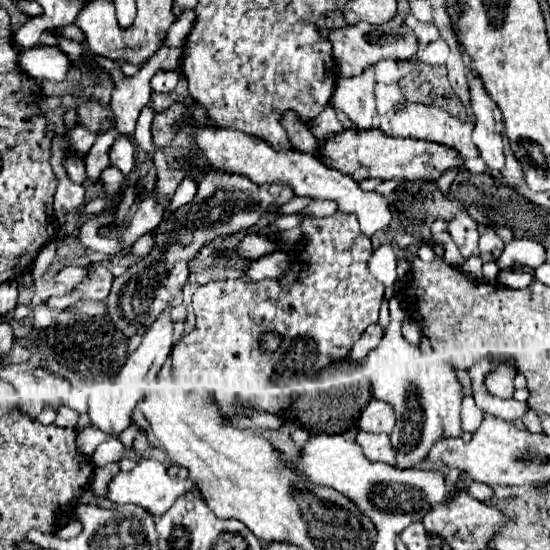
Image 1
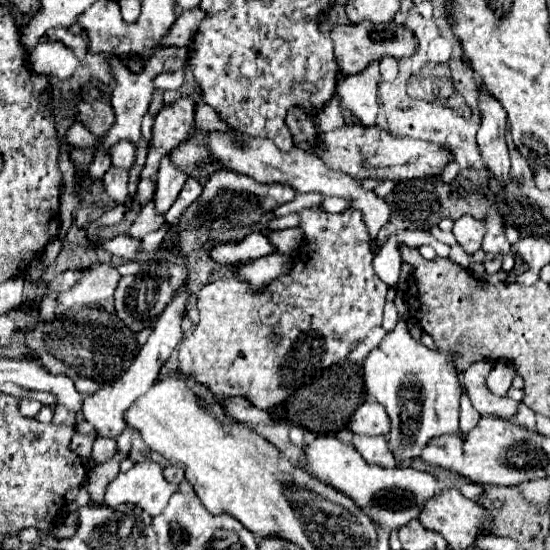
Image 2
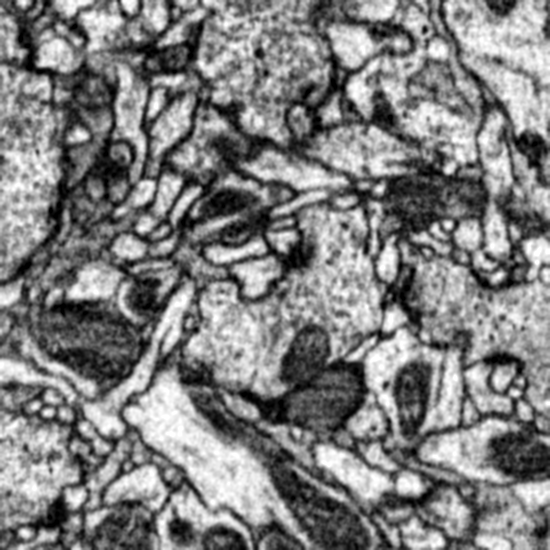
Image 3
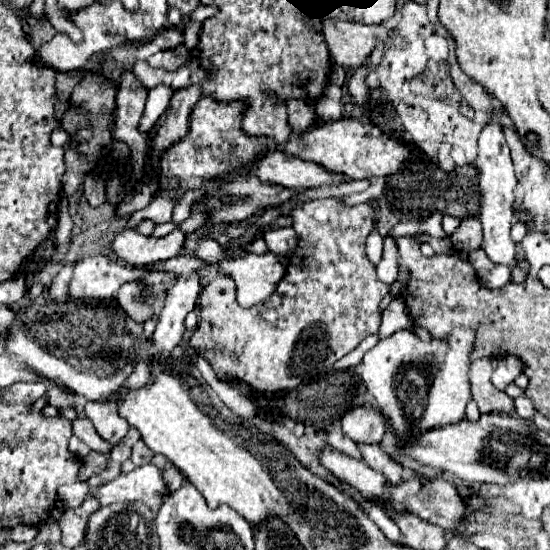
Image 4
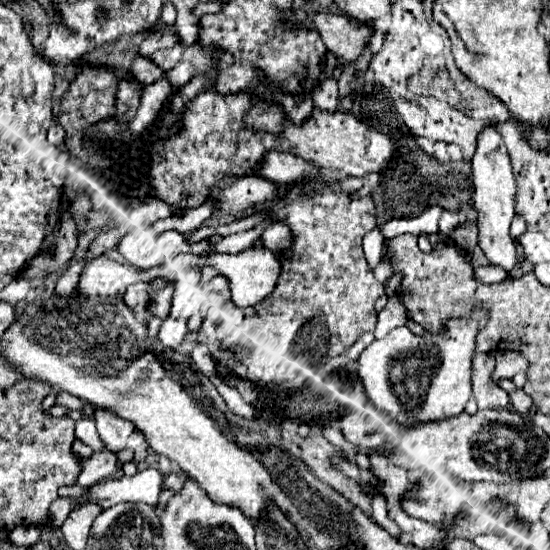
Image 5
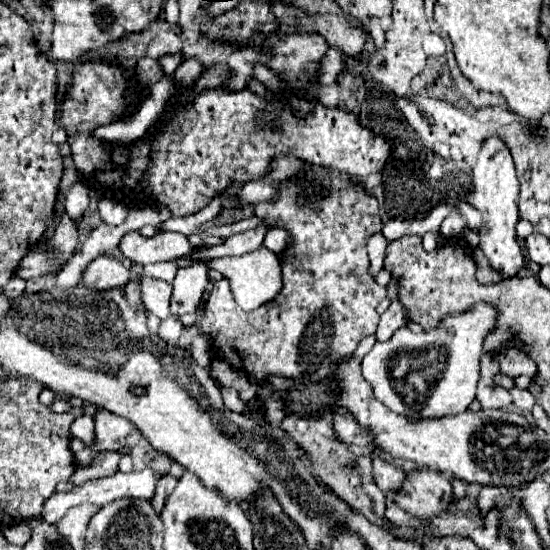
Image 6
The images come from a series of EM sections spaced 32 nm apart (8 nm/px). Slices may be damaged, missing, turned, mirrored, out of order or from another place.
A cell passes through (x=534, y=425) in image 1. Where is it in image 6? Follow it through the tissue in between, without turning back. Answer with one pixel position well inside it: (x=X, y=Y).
(x=524, y=401)

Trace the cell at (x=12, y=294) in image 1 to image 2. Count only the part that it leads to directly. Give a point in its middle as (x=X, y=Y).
(x=6, y=297)

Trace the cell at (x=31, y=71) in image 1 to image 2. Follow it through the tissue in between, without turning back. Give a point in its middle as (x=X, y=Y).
(x=53, y=59)

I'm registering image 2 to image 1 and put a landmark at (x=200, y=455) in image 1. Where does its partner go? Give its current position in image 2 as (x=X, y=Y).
(x=196, y=455)

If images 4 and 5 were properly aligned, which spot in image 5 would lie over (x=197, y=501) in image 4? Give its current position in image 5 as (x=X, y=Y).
(x=200, y=503)

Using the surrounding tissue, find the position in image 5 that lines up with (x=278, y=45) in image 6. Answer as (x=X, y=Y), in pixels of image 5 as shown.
(x=275, y=43)

